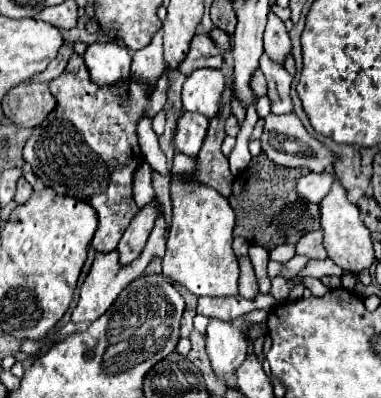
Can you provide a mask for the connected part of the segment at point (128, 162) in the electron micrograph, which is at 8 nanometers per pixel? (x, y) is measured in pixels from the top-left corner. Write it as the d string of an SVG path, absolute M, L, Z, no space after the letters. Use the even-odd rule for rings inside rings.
M72 54L64 74L50 82L50 90L52 90L54 98L58 100L58 106L52 114L52 118L54 118L52 126L36 126L32 130L30 140L24 146L24 160L32 166L36 178L42 180L46 188L52 188L60 196L78 198L96 210L98 228L96 228L96 234L92 238L92 246L98 252L116 250L124 230L128 228L130 220L138 212L138 208L134 204L132 182L134 182L134 172L140 168L144 158L142 158L142 150L140 150L138 138L136 138L136 124L142 116L154 116L160 110L164 110L166 90L168 90L168 76L166 74L168 74L168 70L162 74L162 78L152 94L146 92L144 84L140 84L132 78L128 78L126 82L120 82L116 86L102 88L90 80L90 74L88 74L88 68L82 60L82 56Z

